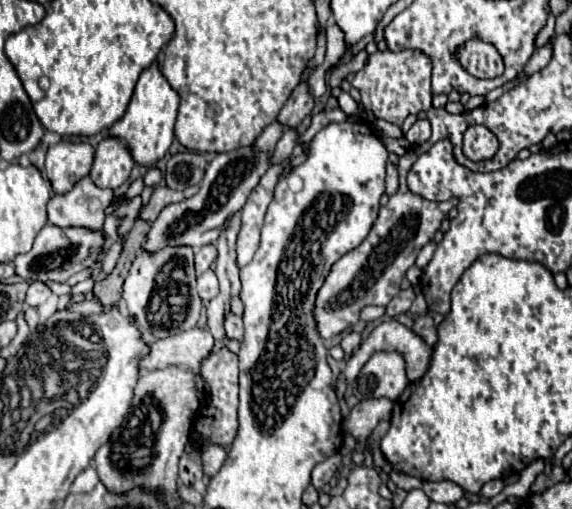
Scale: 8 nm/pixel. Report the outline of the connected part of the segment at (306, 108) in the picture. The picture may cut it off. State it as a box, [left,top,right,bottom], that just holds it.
[277,80,315,126]

